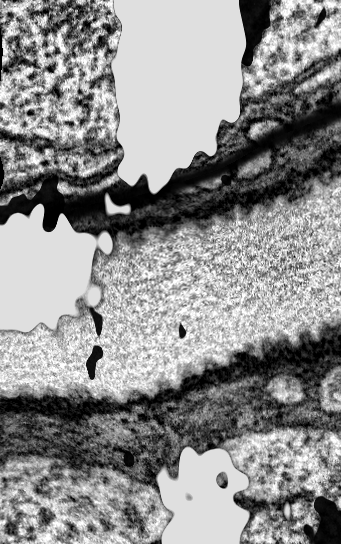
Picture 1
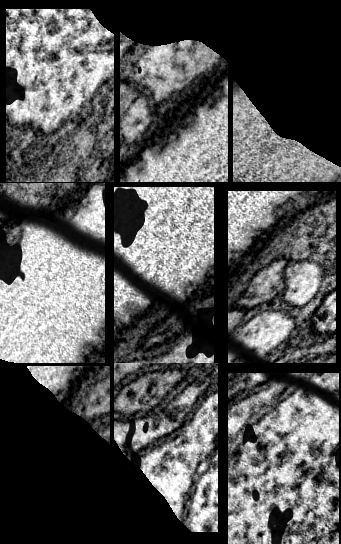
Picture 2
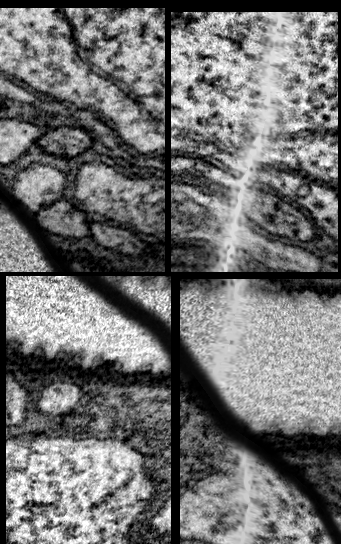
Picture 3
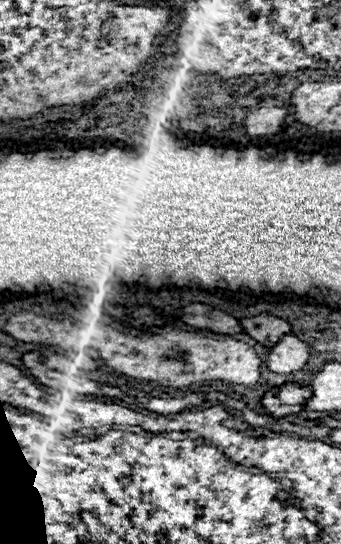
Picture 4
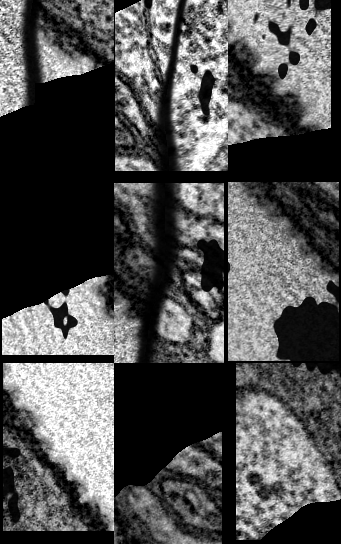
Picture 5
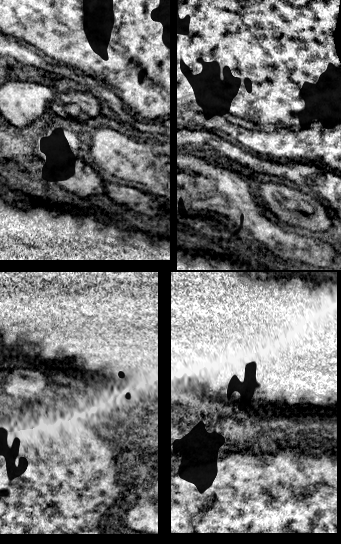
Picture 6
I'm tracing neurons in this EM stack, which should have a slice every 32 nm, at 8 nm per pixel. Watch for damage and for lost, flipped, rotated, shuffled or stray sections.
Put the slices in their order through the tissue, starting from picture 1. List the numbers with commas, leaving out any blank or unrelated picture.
1, 3, 6, 5, 4, 2

